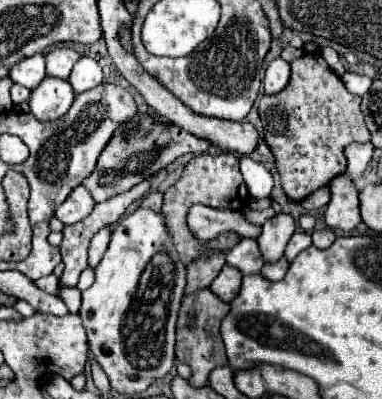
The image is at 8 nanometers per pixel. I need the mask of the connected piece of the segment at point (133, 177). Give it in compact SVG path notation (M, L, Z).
M139 114L113 134L107 148L101 152L95 172L83 180L83 186L91 192L95 202L105 202L107 198L131 190L135 184L143 182L147 176L171 164L183 154L203 154L207 152L207 142L185 132L177 126L165 128L151 114Z

